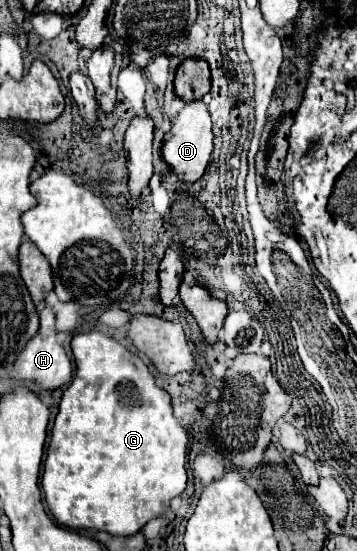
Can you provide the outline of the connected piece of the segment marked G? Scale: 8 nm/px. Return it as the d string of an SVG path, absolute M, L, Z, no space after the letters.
M90 331L72 339L76 375L64 389L44 461L44 499L60 525L72 529L100 529L110 535L134 535L150 519L162 515L172 497L186 489L188 433L174 419L170 395L156 387L148 365L112 337Z

